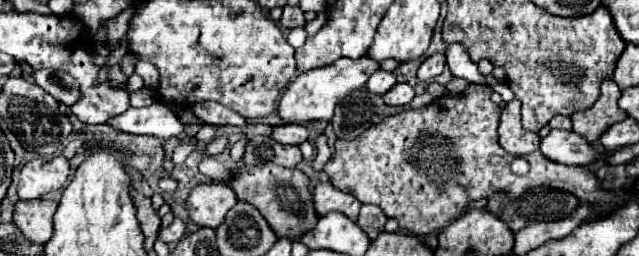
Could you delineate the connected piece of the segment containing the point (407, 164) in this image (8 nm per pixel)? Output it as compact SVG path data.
M468 84L460 96L442 96L428 106L406 108L398 114L392 114L384 118L382 122L378 122L376 126L370 126L368 130L364 130L360 138L336 140L334 144L336 152L324 164L324 172L330 176L330 182L336 188L350 192L362 204L380 206L388 218L396 218L400 222L400 230L406 230L416 236L440 232L452 220L462 216L474 200L492 196L494 192L500 192L500 190L508 192L510 198L518 198L528 188L552 186L558 190L572 192L576 198L580 198L580 202L592 204L598 214L606 214L614 206L618 206L620 200L604 192L598 178L592 172L588 172L586 168L556 164L544 158L540 150L534 152L534 164L530 164L530 172L524 178L516 176L510 170L510 164L516 156L508 154L498 144L498 120L500 120L502 110L490 98L492 98L492 90L488 86Z

